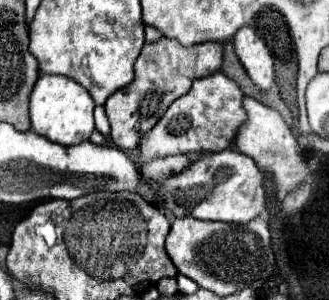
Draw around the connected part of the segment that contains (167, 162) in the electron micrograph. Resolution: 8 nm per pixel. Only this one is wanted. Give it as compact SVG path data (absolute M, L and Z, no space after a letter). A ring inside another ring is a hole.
M166 156L166 158L156 158L156 160L150 160L142 166L142 174L144 178L148 180L156 180L156 182L162 182L168 174L174 174L174 172L180 172L184 170L184 166L188 166L190 160L186 156Z

